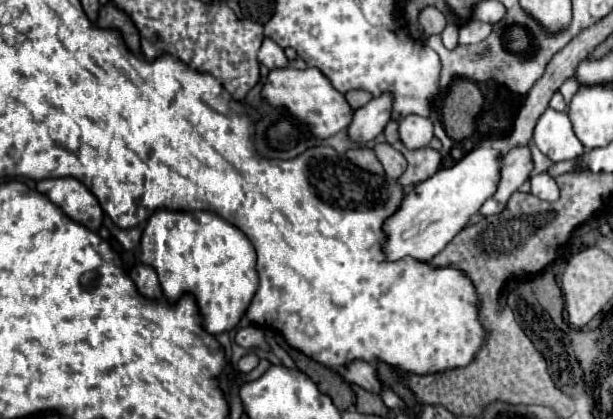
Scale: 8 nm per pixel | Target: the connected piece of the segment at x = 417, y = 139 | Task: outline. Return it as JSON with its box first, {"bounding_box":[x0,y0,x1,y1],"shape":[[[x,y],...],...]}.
{"bounding_box":[400,116,434,148],"shape":[[[404,116],[400,122],[400,140],[406,148],[426,148],[428,142],[434,138],[434,124],[426,116]]]}

